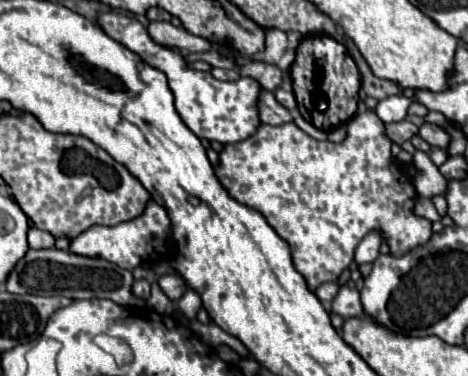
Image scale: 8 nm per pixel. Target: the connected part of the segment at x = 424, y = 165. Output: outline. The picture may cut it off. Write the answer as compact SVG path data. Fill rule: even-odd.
M416 150L414 152L414 166L418 168L418 174L414 178L414 186L418 190L418 196L432 198L432 196L444 196L448 190L448 180L438 172L434 162L426 152Z

